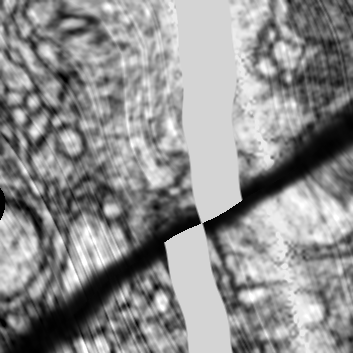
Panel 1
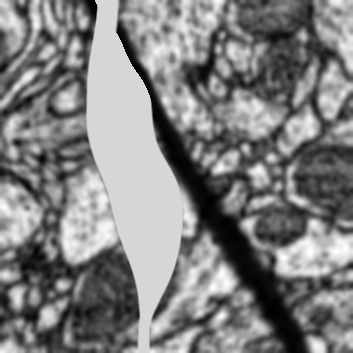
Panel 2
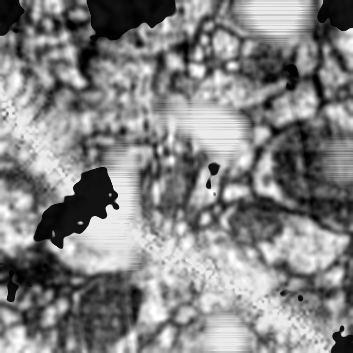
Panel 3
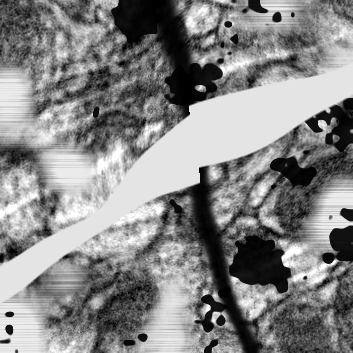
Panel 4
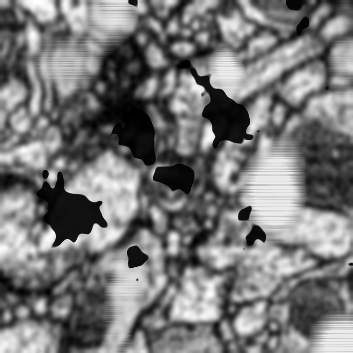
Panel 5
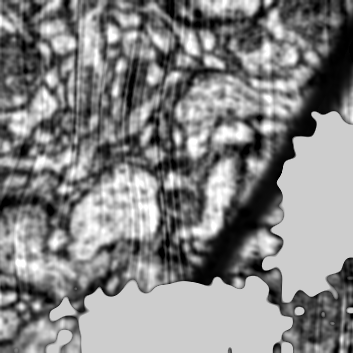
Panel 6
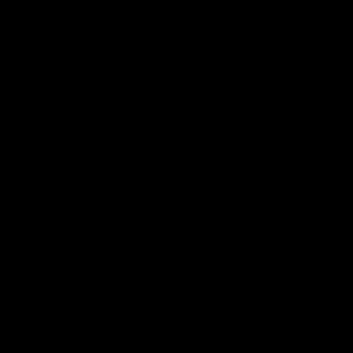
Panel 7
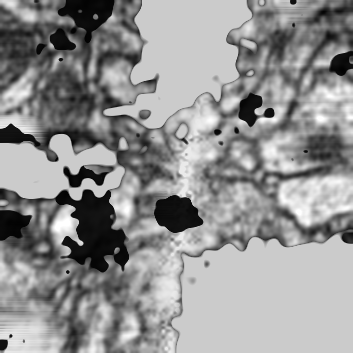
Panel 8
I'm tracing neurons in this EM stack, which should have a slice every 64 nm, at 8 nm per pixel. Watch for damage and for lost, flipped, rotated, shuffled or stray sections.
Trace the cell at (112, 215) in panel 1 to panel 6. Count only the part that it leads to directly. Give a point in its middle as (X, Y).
(157, 156)

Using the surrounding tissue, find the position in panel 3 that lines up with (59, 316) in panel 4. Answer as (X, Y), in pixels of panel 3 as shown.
(26, 306)

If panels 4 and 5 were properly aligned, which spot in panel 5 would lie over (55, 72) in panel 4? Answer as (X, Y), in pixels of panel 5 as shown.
(34, 93)

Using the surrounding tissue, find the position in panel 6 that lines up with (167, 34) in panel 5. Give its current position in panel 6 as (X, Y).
(180, 48)

